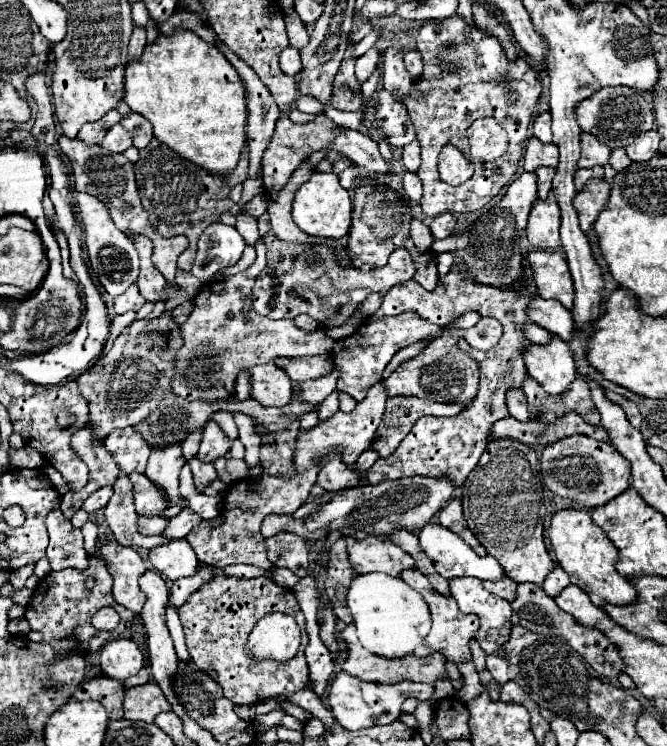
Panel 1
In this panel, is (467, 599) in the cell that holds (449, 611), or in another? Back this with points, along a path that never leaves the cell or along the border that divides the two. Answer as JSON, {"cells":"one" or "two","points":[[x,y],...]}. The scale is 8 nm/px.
{"cells":"two","points":[[451,597],[456,600],[461,612],[476,614],[479,617],[480,626],[479,631],[476,633],[476,639]]}

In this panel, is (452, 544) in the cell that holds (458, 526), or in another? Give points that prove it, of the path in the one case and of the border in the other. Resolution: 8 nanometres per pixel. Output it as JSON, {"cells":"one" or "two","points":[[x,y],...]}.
{"cells":"two","points":[[439,523],[447,528],[447,530],[458,534],[479,556],[487,555]]}

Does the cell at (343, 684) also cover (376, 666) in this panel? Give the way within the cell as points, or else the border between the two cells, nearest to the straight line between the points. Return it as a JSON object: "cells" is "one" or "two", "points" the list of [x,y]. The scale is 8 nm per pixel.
{"cells":"two","points":[[343,671],[359,680],[375,684],[397,684],[397,682],[403,682],[403,680],[410,680],[411,682],[434,685]]}

